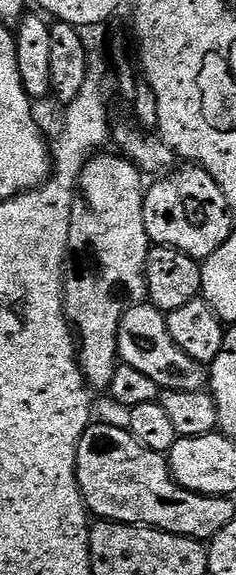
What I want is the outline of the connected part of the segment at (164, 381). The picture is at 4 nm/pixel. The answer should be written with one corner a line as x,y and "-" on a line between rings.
143,303
132,305
124,311
118,324
118,359
121,364
136,367
143,375
148,375
159,390
200,391
208,385
208,369
192,355
184,355
176,343
172,343
172,335
168,335
166,314
155,305

